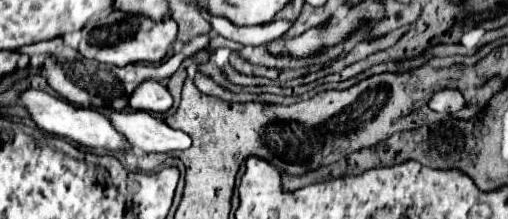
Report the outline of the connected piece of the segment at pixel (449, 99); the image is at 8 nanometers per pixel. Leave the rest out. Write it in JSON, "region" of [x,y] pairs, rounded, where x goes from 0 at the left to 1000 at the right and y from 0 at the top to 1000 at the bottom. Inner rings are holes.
{"region":[[[880,406],[880,416],[868,416],[864,434],[856,434],[844,470],[844,489],[852,507],[864,507],[864,516],[900,516],[907,498],[919,489],[911,434],[896,406]]]}

